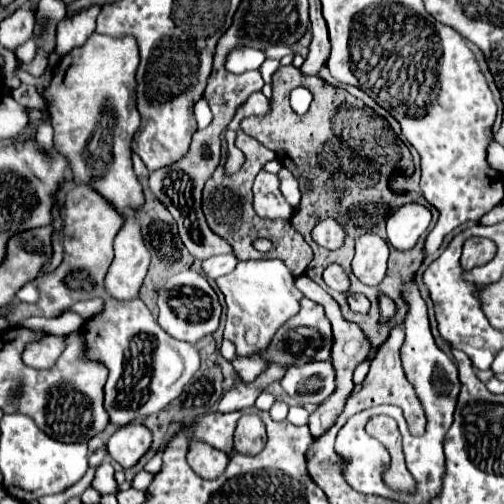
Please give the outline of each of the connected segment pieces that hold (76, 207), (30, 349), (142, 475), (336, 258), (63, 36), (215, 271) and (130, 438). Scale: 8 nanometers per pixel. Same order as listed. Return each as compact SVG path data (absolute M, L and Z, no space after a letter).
M76 185L66 193L64 201L64 259L58 269L52 273L42 273L36 279L36 287L40 291L40 301L34 304L20 303L5 312L10 325L20 323L24 317L40 315L40 317L58 317L66 307L92 299L102 297L102 281L104 275L114 259L114 237L122 227L122 217L116 209L100 197L88 185Z
M48 335L38 343L30 343L22 355L24 363L34 369L50 369L66 347L66 335Z
M140 471L140 473L134 477L134 481L132 481L132 487L136 487L136 489L148 489L148 487L150 487L150 483L154 481L154 477L156 477L156 473Z
M344 241L344 245L336 251L332 251L332 263L342 265L344 269L350 267L350 261L354 257L354 241Z
M90 7L90 9L76 13L76 17L72 17L72 19L60 21L58 43L56 43L56 51L58 51L60 59L64 55L68 55L74 47L80 47L86 43L86 37L90 37L96 29L98 13L100 13L100 7Z
M228 253L228 255L214 255L214 257L210 257L210 259L206 259L202 263L202 269L204 269L208 279L216 279L220 275L226 275L226 273L234 271L236 263L238 263L238 259L232 253Z
M126 425L120 427L110 439L108 439L108 451L110 455L124 467L134 467L150 449L152 445L152 433L144 425Z

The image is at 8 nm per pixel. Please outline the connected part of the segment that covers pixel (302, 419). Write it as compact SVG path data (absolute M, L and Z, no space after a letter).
M292 405L288 411L288 421L296 423L296 425L304 425L304 423L308 423L308 411L300 405Z

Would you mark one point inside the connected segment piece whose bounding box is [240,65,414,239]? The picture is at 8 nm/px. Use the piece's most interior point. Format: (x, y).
(344, 173)

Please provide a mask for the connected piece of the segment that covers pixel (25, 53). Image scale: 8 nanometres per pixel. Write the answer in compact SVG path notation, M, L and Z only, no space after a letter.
M28 39L26 43L22 43L22 47L16 49L16 57L18 57L18 61L26 61L26 59L30 61L34 57L34 51L36 51L36 45L32 39Z

